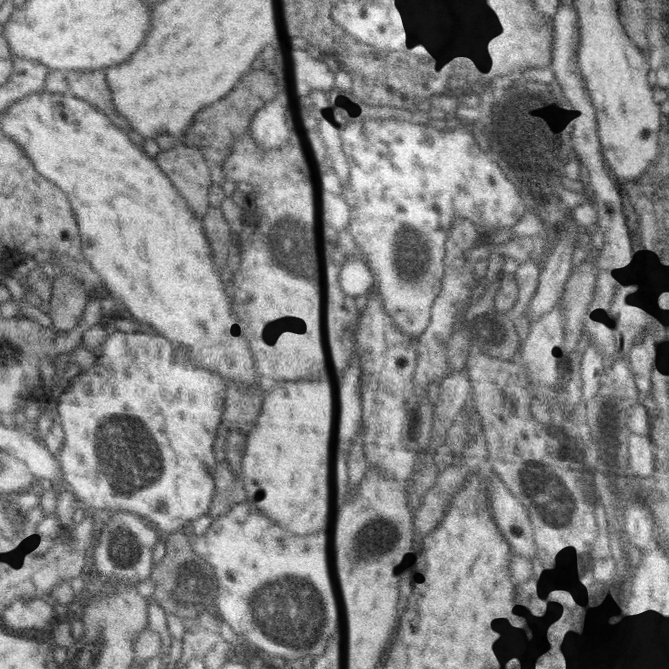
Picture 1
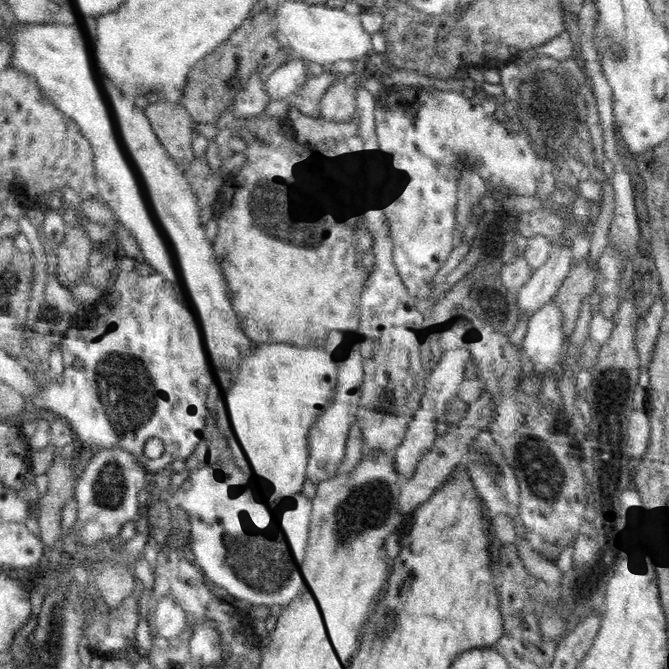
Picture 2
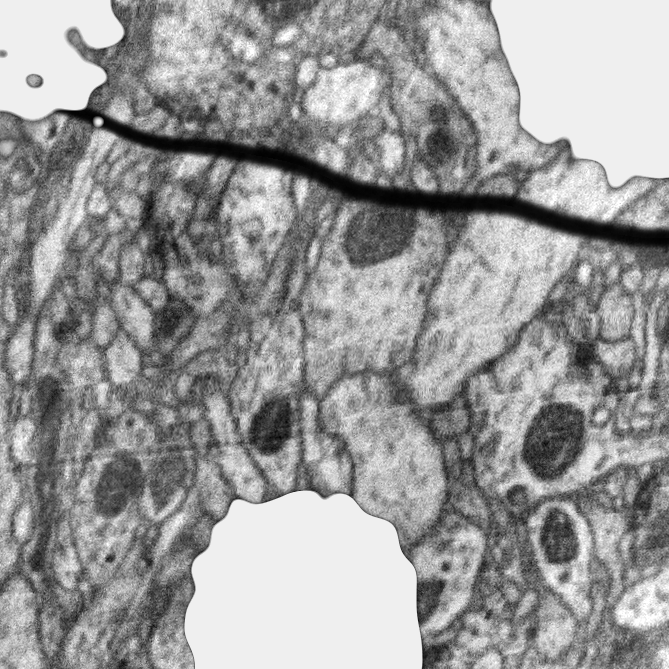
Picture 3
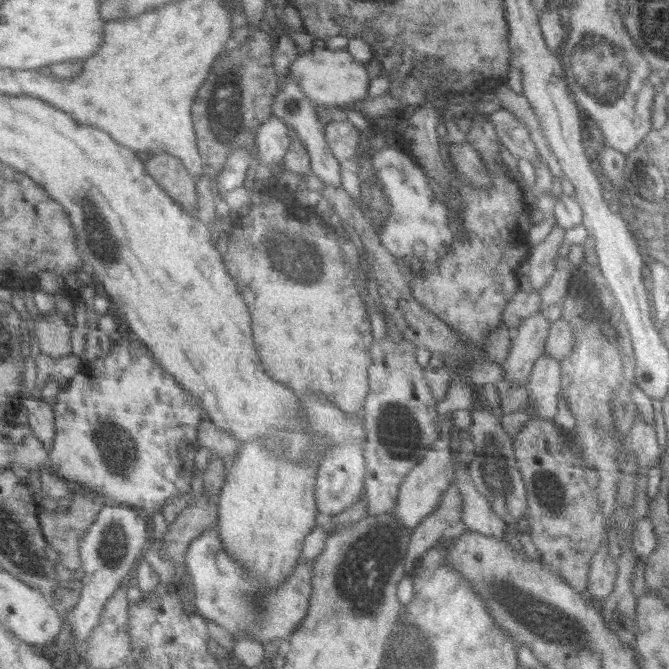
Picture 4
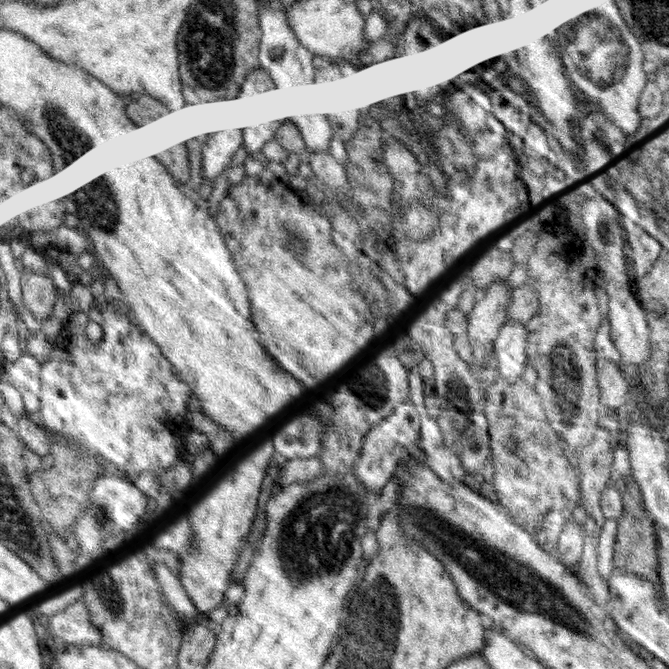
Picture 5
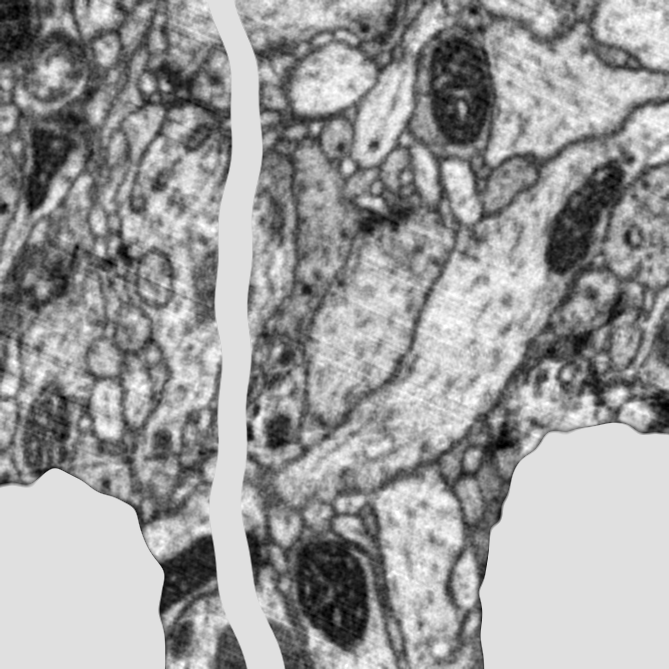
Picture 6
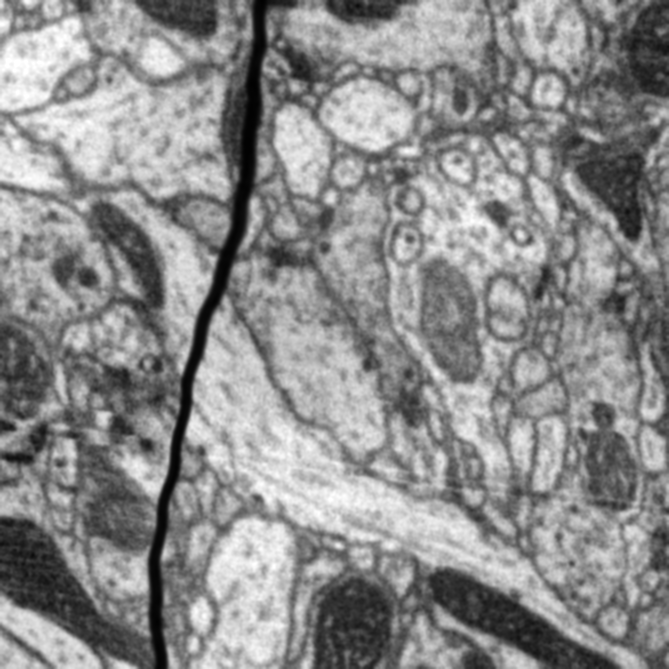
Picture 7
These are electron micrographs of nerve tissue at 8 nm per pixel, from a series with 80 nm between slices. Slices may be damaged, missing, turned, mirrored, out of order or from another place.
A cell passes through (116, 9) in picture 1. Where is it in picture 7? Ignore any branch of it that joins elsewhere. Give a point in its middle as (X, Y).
(25, 73)

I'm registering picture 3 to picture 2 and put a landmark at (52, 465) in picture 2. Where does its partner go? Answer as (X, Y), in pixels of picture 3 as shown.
(618, 521)

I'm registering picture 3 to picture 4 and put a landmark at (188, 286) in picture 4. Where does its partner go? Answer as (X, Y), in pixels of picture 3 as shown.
(484, 263)

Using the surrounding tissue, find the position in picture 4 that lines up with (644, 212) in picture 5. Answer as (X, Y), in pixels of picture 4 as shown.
(663, 244)

